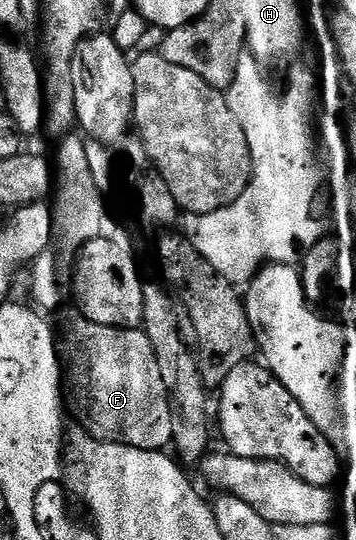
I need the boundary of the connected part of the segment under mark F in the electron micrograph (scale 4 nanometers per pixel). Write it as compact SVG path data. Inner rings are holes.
M76 310L70 312L62 311L61 332L56 337L57 354L61 361L61 370L63 373L63 388L67 393L67 404L70 409L77 411L77 420L82 429L88 432L95 440L104 440L106 444L126 444L139 450L151 450L160 452L168 449L173 443L171 434L171 406L167 398L167 386L163 386L163 374L159 374L159 362L155 362L155 350L151 346L151 338L141 328L112 328L111 326L99 326L91 322L85 315Z

